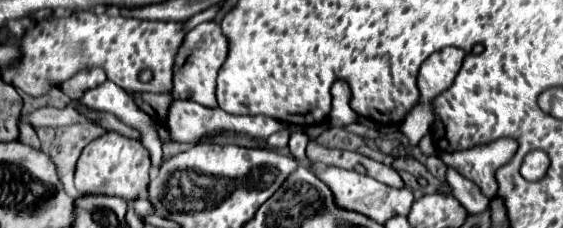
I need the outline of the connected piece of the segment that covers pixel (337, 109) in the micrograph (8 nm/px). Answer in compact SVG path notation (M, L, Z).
M338 79L332 85L332 113L330 113L330 125L334 127L346 127L350 123L356 123L358 115L350 105L350 85L344 79Z

